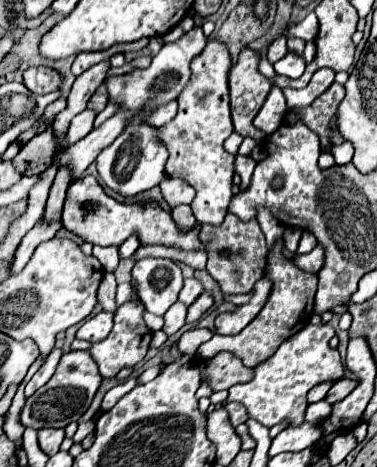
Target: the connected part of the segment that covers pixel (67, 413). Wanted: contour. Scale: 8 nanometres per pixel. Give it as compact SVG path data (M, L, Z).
M88 351L64 353L50 381L44 387L40 387L32 397L26 399L26 405L22 409L22 425L32 429L44 429L44 427L66 427L68 423L78 421L90 407L100 383L102 375L98 373L98 367Z

